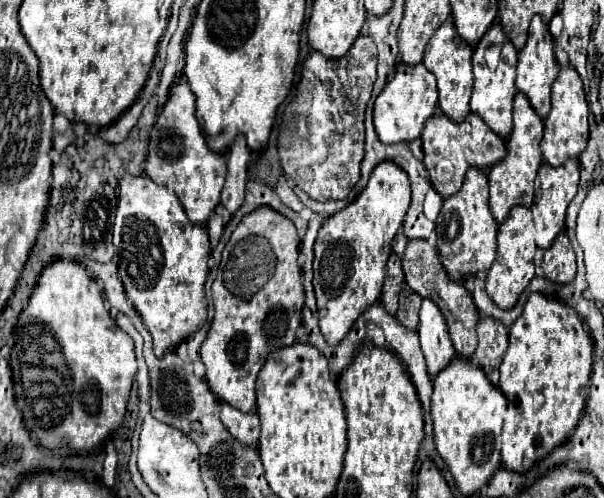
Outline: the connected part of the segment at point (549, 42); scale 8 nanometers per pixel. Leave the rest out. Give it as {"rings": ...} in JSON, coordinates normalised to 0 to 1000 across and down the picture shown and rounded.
{"rings":[[[884,32],[877,44],[877,60],[874,60],[874,84],[868,92],[868,100],[858,104],[858,137],[854,137],[858,153],[854,153],[854,177],[858,185],[864,185],[877,213],[887,221],[887,229],[894,237],[904,237],[911,225],[911,181],[914,169],[927,145],[924,120],[917,112],[917,80],[907,64],[907,52],[897,44],[894,32]]]}

